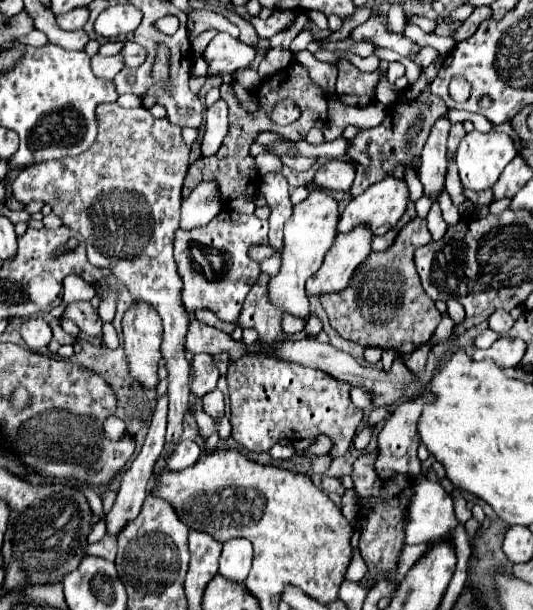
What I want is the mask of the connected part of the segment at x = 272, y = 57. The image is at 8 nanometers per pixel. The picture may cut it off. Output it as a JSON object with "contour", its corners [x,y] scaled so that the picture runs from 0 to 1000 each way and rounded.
{"contour":[[[508,77],[508,80],[497,87],[493,100],[486,103],[486,113],[482,113],[482,116],[486,116],[490,130],[497,130],[497,126],[508,123],[512,116],[523,116],[527,110],[542,107],[546,97],[550,97],[550,87],[546,87],[542,80],[535,80],[535,77]]]}

